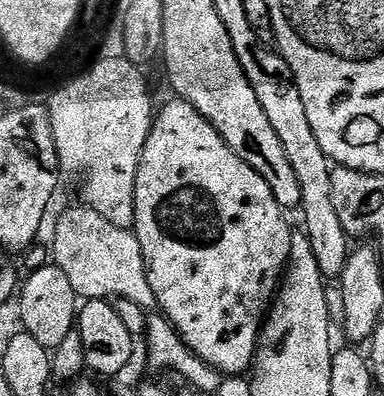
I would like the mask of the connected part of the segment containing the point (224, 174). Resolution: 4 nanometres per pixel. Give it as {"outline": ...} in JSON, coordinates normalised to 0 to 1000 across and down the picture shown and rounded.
{"outline":[[[469,250],[448,253],[422,275],[417,268],[406,278],[388,348],[372,371],[372,391],[352,452],[352,553],[341,576],[362,604],[362,624],[372,634],[372,654],[388,687],[393,735],[404,745],[417,788],[451,818],[451,828],[471,848],[482,874],[521,912],[539,917],[578,947],[638,947],[651,939],[667,904],[680,823],[711,768],[714,750],[721,747],[732,705],[742,694],[766,581],[753,578],[750,563],[742,561],[745,540],[716,503],[716,492],[706,492],[706,472],[695,472],[695,460],[674,444],[674,432],[643,422],[643,412],[633,412],[633,402],[622,402],[622,391],[612,391],[612,381],[591,371],[570,331],[560,331],[560,321],[549,321],[549,311],[539,311],[539,301],[529,301],[529,290],[518,290],[518,280],[497,270],[497,260]]]}

